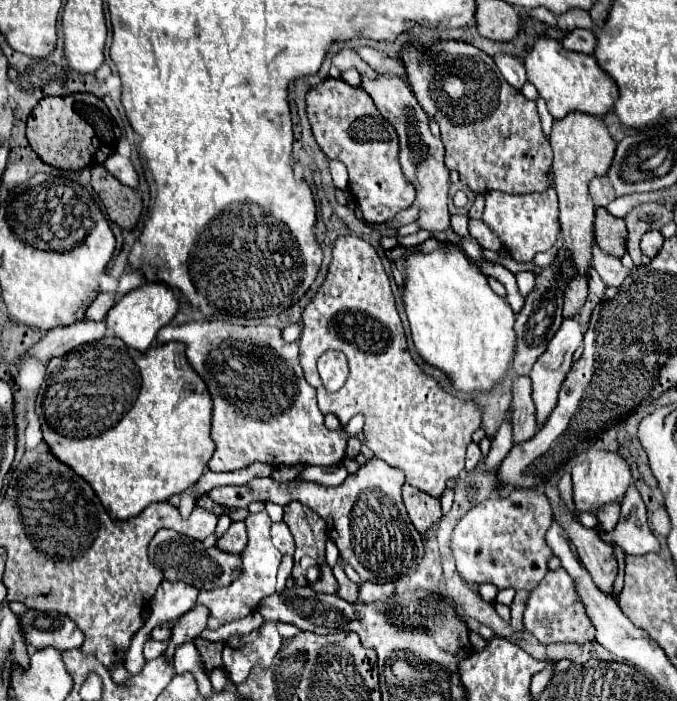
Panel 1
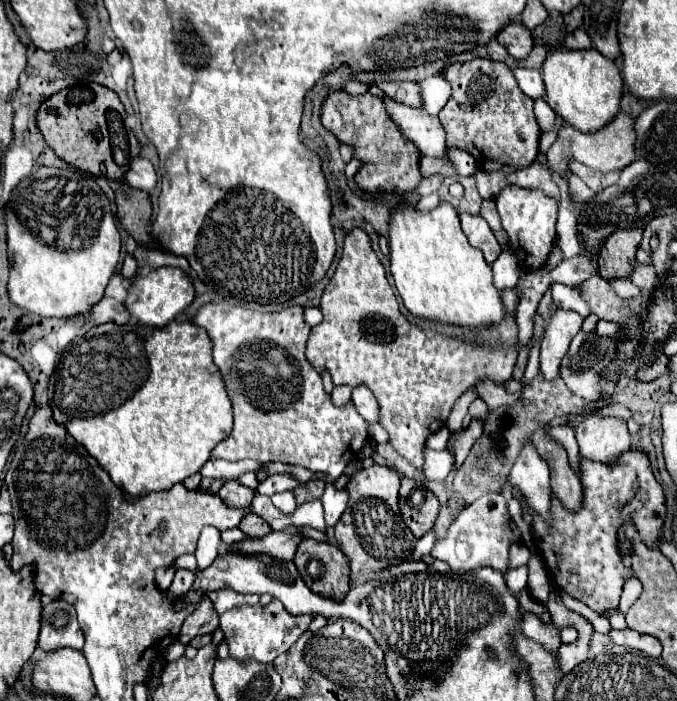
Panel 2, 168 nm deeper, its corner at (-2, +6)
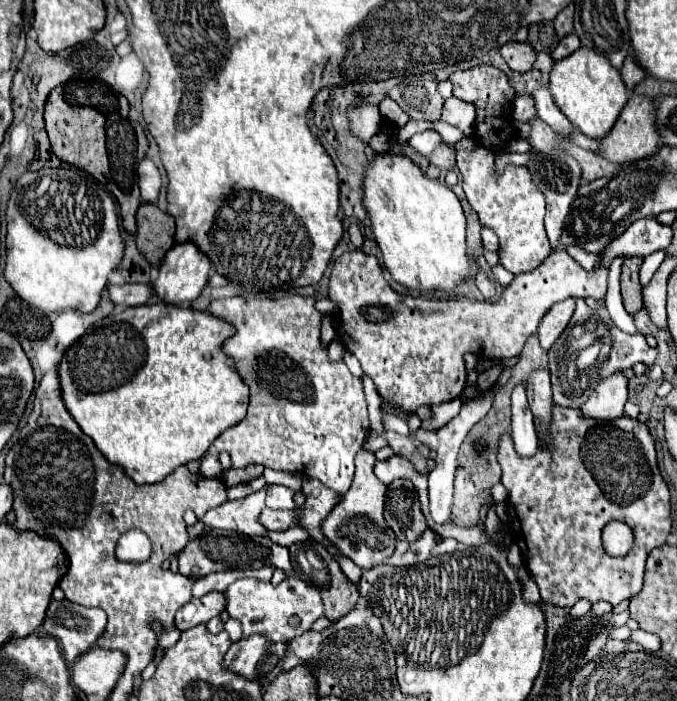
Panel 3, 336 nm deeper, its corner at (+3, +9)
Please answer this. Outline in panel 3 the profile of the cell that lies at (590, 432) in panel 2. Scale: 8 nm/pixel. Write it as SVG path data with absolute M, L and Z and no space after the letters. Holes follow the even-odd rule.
M617 373L599 385L589 401L581 407L581 415L585 419L595 421L615 421L623 417L623 407L627 403L627 379L623 373Z

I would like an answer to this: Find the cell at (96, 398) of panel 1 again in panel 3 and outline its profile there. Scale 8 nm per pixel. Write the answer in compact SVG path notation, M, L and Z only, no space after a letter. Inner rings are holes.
M153 303L153 305L141 305L141 307L133 307L133 309L123 309L115 315L111 315L109 319L113 319L113 323L101 323L91 327L77 345L73 345L61 359L59 363L59 385L61 385L61 397L63 403L69 411L69 415L75 419L75 423L81 427L81 431L85 435L89 435L97 449L105 455L105 459L111 465L117 465L125 471L125 475L129 479L133 479L137 485L147 485L147 483L159 483L163 481L167 475L171 475L179 465L187 465L189 461L197 461L205 455L205 451L209 449L209 445L215 441L215 437L219 437L219 433L223 433L227 427L235 425L237 421L241 421L245 417L245 409L247 409L247 387L243 385L241 377L237 375L233 361L229 361L229 357L225 357L221 353L221 345L227 337L233 335L233 327L205 311L193 311L191 307L175 307L175 305L165 305L165 303Z

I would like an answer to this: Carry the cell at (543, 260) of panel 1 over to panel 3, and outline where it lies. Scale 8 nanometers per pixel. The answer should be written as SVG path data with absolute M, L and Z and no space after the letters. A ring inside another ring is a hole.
M423 131L419 135L413 135L409 139L409 145L421 153L423 157L429 157L433 153L433 149L443 142L443 138L435 131Z

